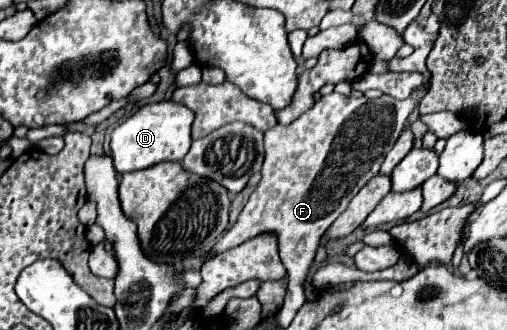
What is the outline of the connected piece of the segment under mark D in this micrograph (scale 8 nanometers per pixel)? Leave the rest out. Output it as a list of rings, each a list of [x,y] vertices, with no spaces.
[[[162,100],[156,104],[146,104],[138,108],[130,118],[126,118],[112,132],[112,160],[118,174],[150,168],[158,162],[180,162],[190,148],[190,126],[194,120],[194,112],[186,110],[186,106],[176,104],[172,100]]]

